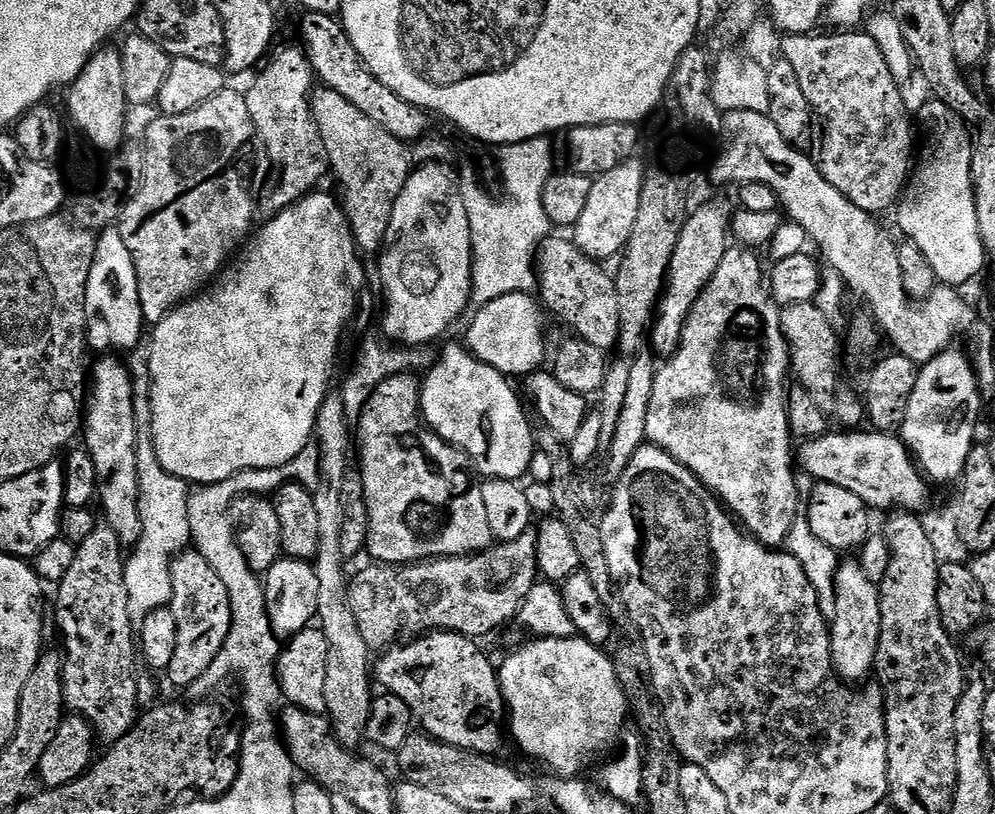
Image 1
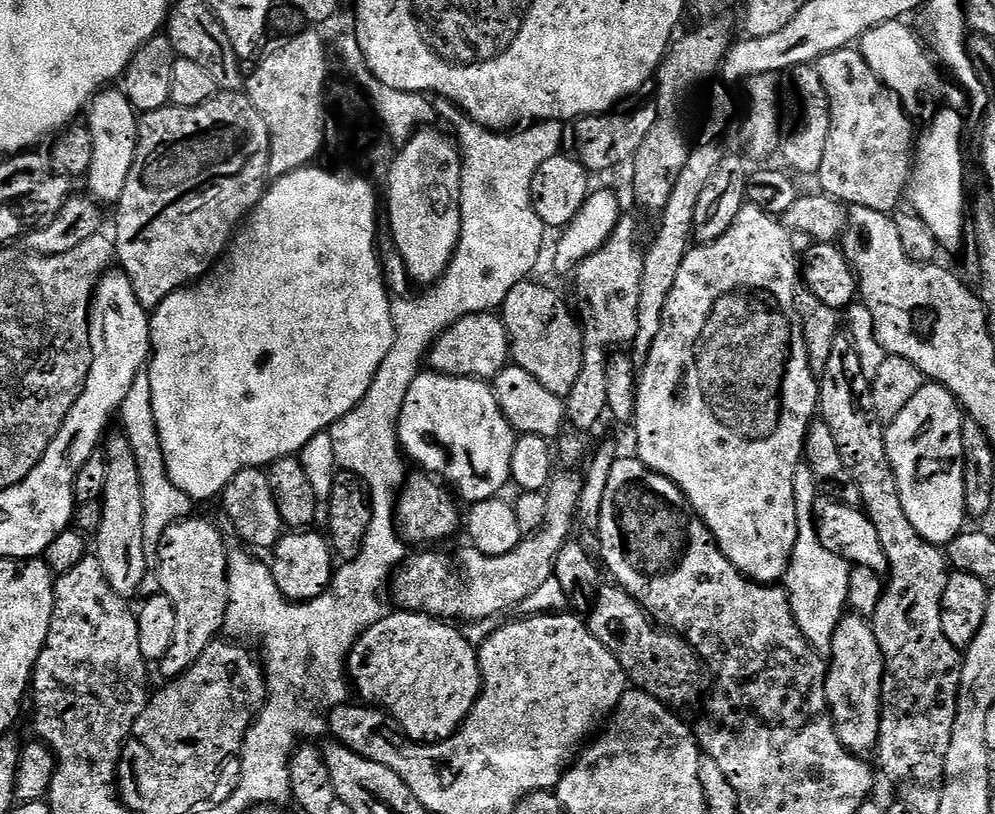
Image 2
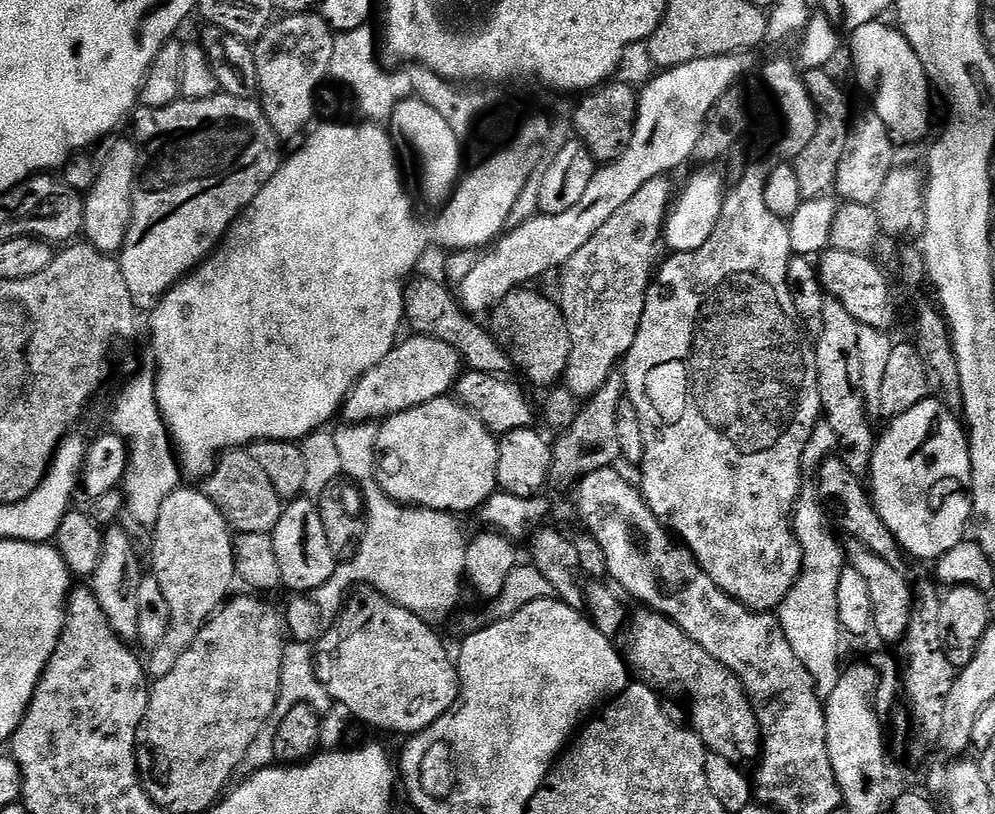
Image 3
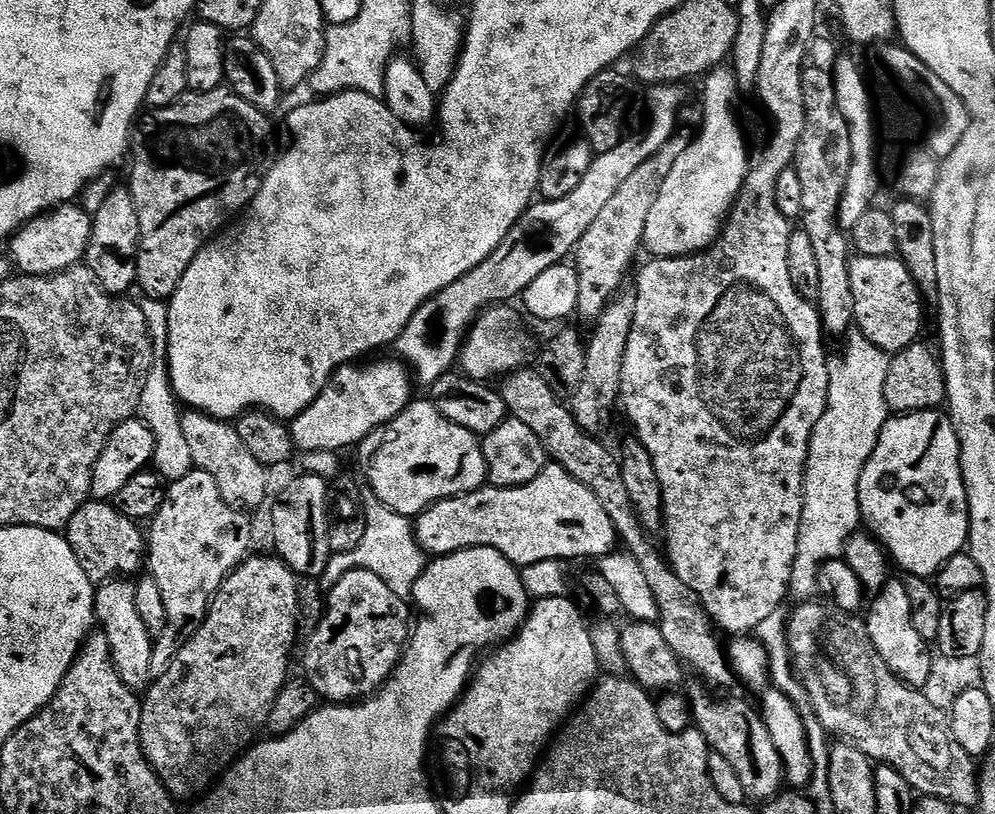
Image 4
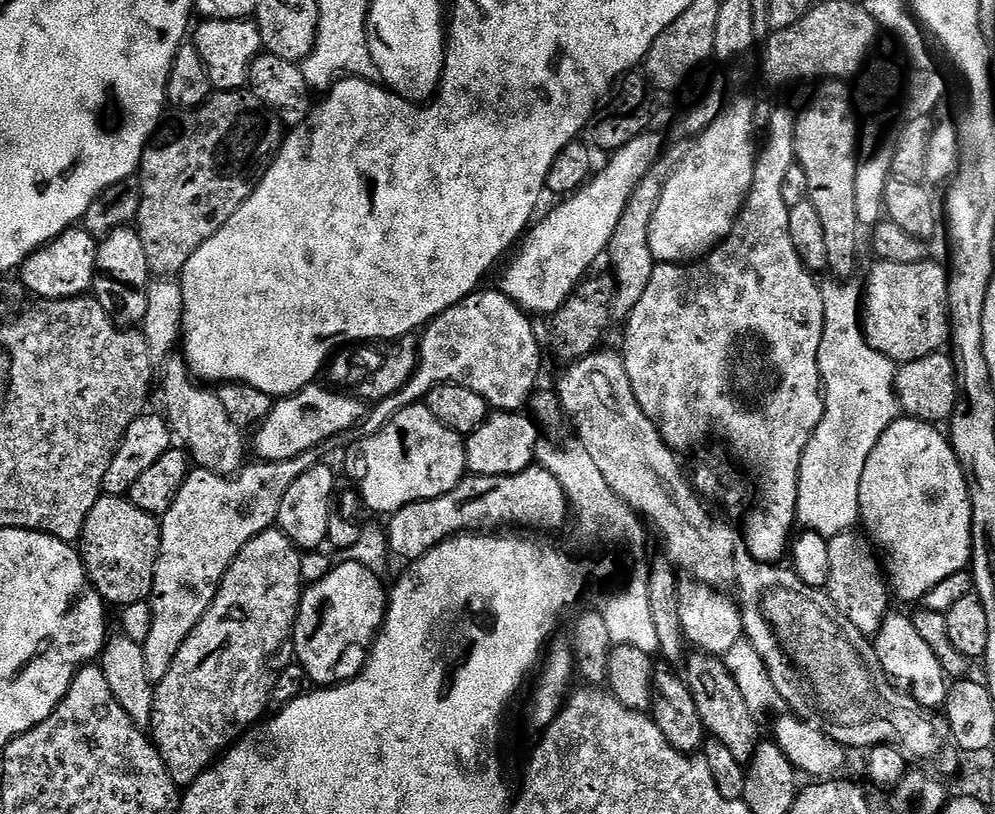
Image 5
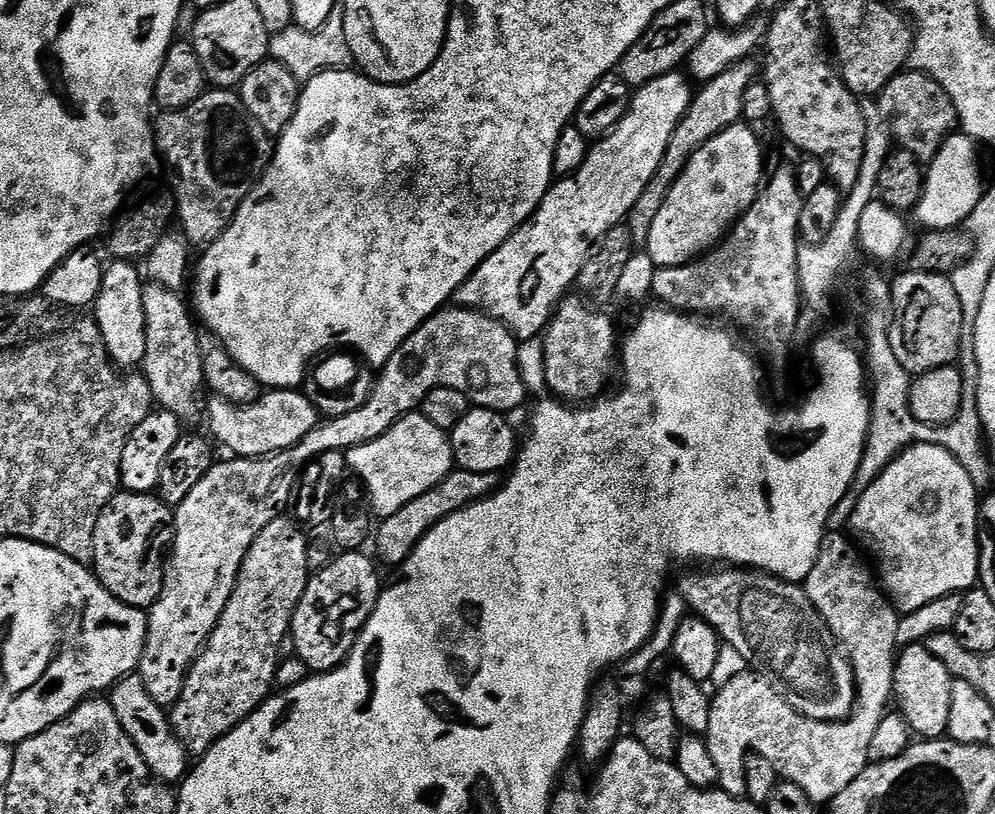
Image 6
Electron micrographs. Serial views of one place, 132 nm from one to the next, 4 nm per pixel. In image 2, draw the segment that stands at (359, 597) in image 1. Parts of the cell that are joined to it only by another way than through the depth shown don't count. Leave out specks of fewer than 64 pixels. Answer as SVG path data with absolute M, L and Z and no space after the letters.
M576 470L553 471L552 481L548 484L544 497L546 498L546 522L537 532L525 535L510 554L487 556L477 548L465 546L457 556L448 557L440 550L424 550L421 556L413 555L407 562L397 567L390 580L392 600L397 609L406 612L422 612L425 616L434 616L445 622L460 622L470 620L490 620L499 617L499 612L515 609L522 598L530 598L534 590L540 589L545 582L554 579L556 571L554 562L558 558L558 550L566 546L572 539L572 526L577 523L579 498L582 497L584 477Z

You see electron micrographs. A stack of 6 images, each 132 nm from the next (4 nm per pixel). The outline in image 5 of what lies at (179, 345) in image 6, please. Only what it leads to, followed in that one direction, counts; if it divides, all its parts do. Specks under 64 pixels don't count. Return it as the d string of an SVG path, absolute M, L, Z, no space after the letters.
M169 355L163 364L164 381L161 384L159 381L158 392L164 395L163 411L173 437L186 449L196 468L205 468L207 472L219 476L235 476L246 463L245 433L237 424L230 422L230 414L226 414L226 406L222 406L215 391L192 375L192 369L183 355Z

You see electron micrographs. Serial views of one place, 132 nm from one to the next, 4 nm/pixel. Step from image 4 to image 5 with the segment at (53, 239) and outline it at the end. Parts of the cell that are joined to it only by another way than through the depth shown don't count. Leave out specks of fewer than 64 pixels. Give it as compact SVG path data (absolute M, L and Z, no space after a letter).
M82 226L67 228L57 240L51 240L26 257L18 269L18 278L33 297L40 300L69 300L85 295L96 277L97 237Z

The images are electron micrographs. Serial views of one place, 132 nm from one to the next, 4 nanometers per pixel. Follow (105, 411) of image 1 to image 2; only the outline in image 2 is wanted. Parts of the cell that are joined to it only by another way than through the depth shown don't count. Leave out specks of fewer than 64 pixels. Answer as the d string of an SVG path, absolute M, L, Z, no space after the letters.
M123 434L111 436L106 440L106 490L102 497L102 526L98 526L94 537L94 555L116 593L132 598L135 592L143 589L144 579L150 575L150 549L144 543L142 478L138 474L138 458L134 458L134 450L128 439Z

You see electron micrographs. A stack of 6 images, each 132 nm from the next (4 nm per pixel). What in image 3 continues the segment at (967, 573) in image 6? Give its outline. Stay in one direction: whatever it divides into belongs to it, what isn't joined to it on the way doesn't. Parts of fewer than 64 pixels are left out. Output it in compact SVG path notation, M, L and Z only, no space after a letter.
M927 399L918 402L918 406L914 406L914 410L906 410L906 414L891 417L888 429L883 433L879 433L876 449L872 455L872 466L870 469L870 477L872 476L872 484L870 480L870 495L872 503L876 505L878 514L882 518L882 522L886 522L886 526L890 526L890 534L894 534L894 538L900 543L901 549L905 553L908 552L912 556L917 556L920 560L928 560L934 562L942 554L946 554L946 550L951 550L953 546L958 546L958 542L965 539L964 532L970 528L972 515L972 498L970 489L972 486L972 463L970 462L970 450L968 449L968 434L965 425L956 417L953 412L946 410L946 406L942 406L937 400Z

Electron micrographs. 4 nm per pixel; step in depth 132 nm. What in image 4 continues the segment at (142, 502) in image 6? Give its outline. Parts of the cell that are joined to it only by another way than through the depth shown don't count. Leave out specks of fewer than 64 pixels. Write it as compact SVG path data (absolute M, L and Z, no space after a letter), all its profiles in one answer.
M86 502L70 518L66 539L70 550L74 550L74 558L78 558L82 565L82 570L86 570L92 583L99 586L117 578L135 577L145 567L146 536L142 528L140 532L140 528L137 521L122 514L111 503Z

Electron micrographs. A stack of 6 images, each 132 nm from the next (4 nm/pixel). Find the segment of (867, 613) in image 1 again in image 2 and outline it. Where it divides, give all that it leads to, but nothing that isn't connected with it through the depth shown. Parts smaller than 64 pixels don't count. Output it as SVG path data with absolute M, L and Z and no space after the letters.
M850 612L840 620L837 630L834 630L834 642L827 666L826 698L838 738L852 752L871 753L880 733L884 655L878 646L878 638L874 638L871 623L865 617Z

